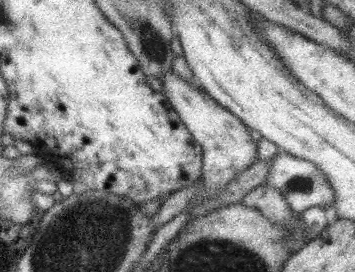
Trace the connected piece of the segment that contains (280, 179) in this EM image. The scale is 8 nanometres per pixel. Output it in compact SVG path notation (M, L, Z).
M279 151L268 161L270 168L266 172L264 183L278 189L284 195L284 202L288 203L290 210L301 213L314 206L324 206L328 210L332 207L334 189L326 182L326 177L316 170L314 164Z

